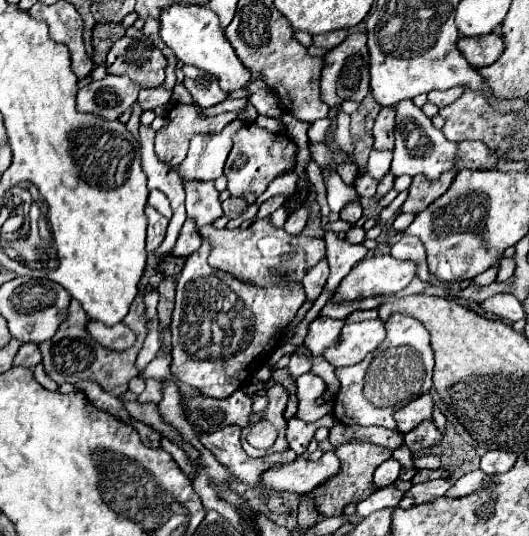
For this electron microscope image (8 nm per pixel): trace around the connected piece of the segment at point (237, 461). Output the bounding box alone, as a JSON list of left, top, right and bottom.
[198,425,296,487]

